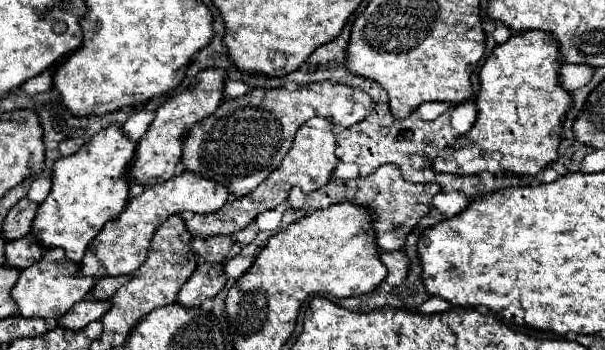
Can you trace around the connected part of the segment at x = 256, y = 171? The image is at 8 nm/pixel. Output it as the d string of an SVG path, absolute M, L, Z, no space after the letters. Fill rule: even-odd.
M332 81L310 83L296 91L288 89L256 89L238 99L226 99L206 119L190 129L184 141L182 167L184 171L198 173L204 179L212 179L236 197L252 193L284 159L292 147L296 129L312 117L324 117L334 125L352 127L372 111L372 99L358 87L348 87ZM244 121L256 121L256 127L248 129Z

